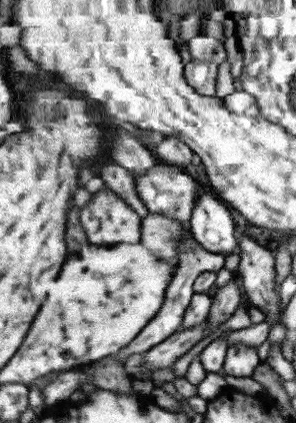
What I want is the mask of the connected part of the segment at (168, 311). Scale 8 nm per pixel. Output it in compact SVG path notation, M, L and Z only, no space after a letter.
M191 235L185 237L185 241L181 243L179 247L179 267L177 267L176 273L173 276L172 285L168 287L168 293L166 295L165 305L161 308L159 314L149 322L149 325L136 337L136 339L129 343L127 347L123 347L119 353L115 354L115 358L123 360L125 363L129 355L133 353L147 353L150 349L153 349L156 345L159 345L162 341L165 341L167 337L178 332L183 325L183 319L185 319L185 313L191 305L193 293L193 283L195 279L203 273L203 271L218 272L225 267L225 256L223 254L216 254L207 251L199 242L195 239L191 239Z

